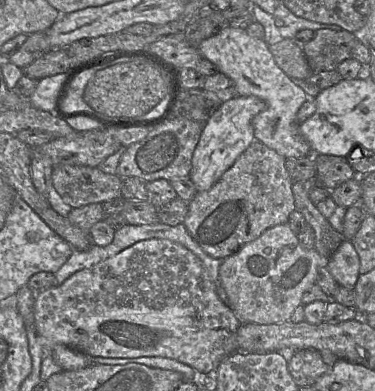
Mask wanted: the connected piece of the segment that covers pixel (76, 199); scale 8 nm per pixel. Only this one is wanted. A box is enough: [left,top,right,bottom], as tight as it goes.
[51,164,123,208]

